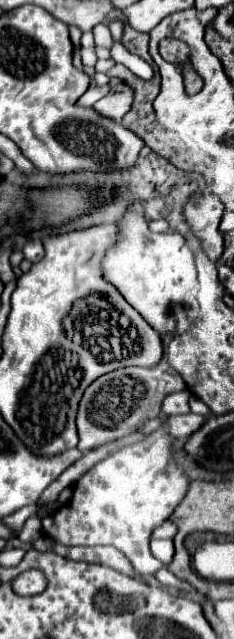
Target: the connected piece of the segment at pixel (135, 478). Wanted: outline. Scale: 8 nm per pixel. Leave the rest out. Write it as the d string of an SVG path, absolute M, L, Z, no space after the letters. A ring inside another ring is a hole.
M154 432L146 440L124 446L100 460L78 480L76 496L42 520L44 534L64 546L112 544L136 562L134 568L140 568L140 562L146 560L146 564L142 564L144 570L158 570L160 562L148 558L150 534L170 518L188 490L188 478L172 460L170 442L168 432ZM148 560L152 560L152 564L148 564Z

